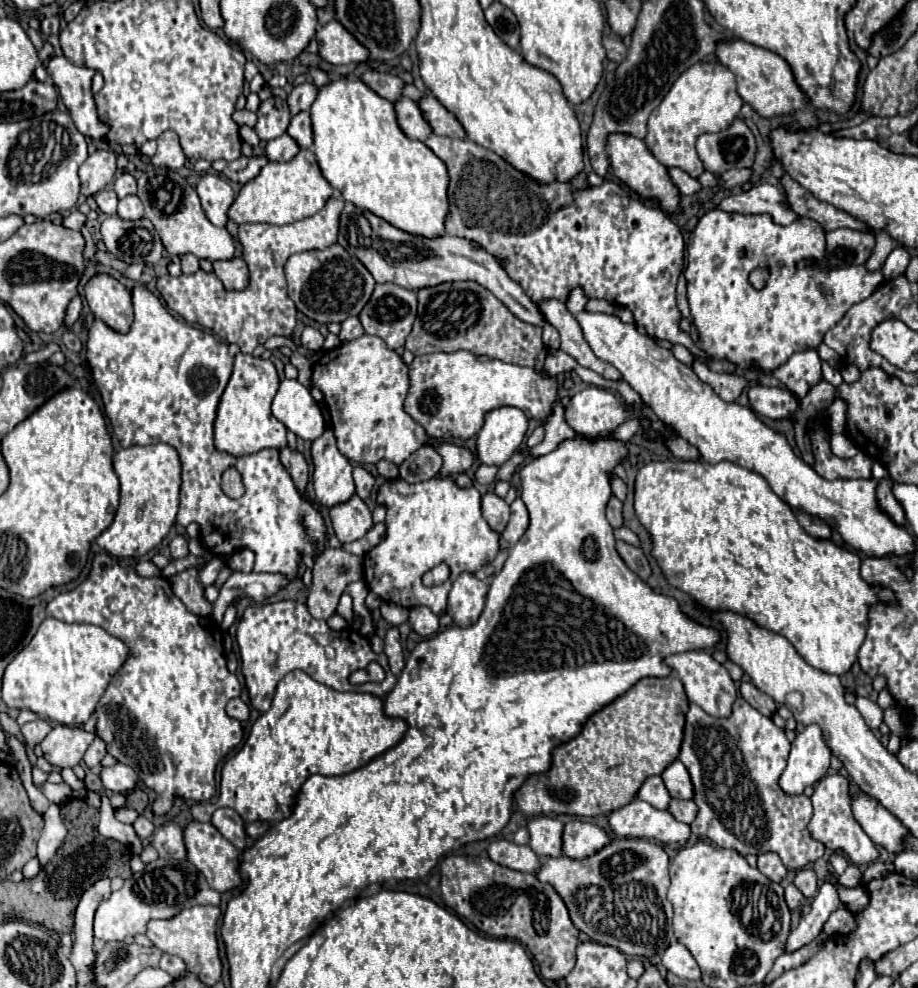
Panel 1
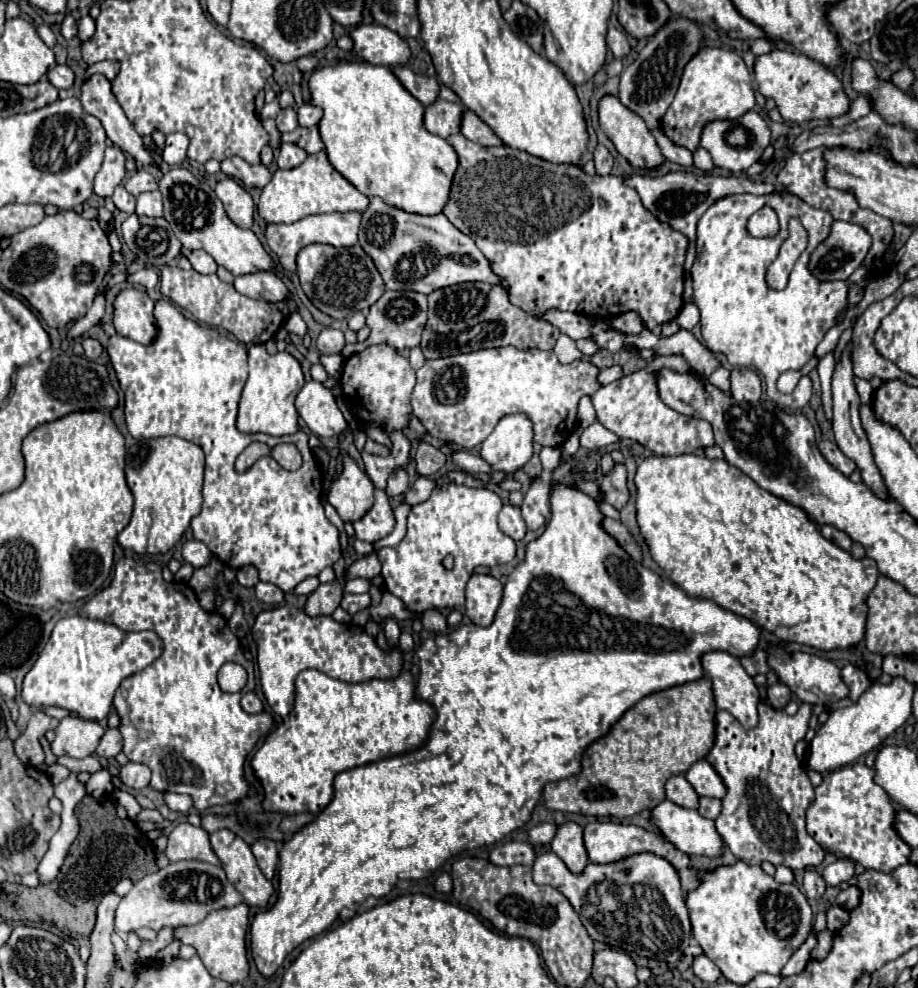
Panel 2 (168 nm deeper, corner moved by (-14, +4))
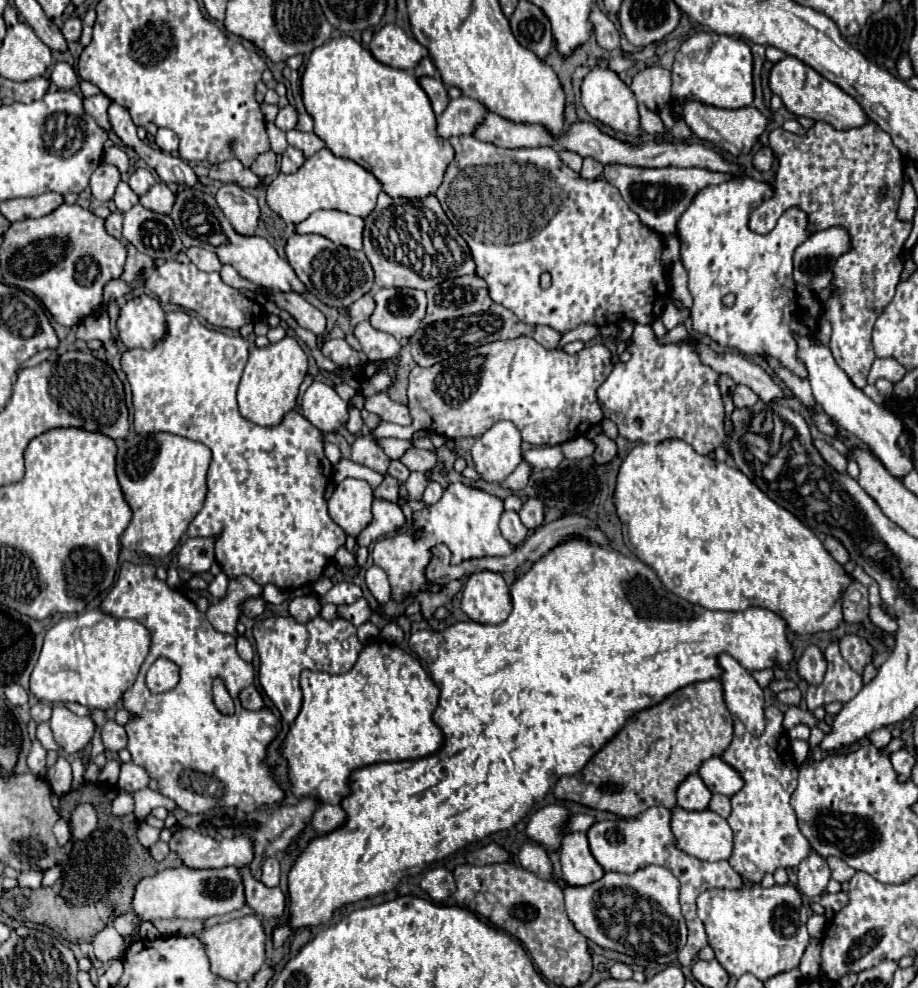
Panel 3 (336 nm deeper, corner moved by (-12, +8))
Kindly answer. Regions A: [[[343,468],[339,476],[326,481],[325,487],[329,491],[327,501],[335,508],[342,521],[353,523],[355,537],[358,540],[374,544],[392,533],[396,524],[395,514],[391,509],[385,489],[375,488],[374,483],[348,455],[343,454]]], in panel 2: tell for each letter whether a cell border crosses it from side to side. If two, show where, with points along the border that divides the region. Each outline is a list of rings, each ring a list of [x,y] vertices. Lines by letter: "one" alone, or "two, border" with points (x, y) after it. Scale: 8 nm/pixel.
A: two, border (375, 488), (373, 490), (374, 499), (371, 507), (353, 523)

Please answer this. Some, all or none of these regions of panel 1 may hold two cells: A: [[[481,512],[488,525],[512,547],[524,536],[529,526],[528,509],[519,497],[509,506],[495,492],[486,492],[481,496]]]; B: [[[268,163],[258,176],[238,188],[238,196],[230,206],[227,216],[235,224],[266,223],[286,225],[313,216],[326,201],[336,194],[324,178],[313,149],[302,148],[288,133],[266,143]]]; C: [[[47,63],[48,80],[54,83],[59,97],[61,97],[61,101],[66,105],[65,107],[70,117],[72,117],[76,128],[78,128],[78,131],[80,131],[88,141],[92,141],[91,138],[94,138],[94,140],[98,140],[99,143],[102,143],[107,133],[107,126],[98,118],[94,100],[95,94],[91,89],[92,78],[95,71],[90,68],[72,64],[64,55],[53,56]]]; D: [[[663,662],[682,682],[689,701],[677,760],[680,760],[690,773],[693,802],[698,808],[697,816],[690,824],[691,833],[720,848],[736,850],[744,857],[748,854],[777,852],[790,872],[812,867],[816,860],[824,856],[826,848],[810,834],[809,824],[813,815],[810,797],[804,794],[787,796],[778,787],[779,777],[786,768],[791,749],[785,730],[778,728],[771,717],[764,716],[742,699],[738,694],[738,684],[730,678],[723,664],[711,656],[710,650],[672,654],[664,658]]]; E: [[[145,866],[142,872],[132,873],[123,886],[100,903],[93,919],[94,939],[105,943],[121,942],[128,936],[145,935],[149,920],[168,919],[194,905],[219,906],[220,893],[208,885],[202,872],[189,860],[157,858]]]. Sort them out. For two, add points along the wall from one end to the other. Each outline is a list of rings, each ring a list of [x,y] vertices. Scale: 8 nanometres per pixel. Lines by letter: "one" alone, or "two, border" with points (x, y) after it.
A: two, border (509, 506), (510, 515), (507, 524), (501, 532)
B: two, border (300, 151), (286, 161), (269, 161)
C: one
D: two, border (738, 694), (732, 703), (730, 712), (726, 716), (712, 715), (695, 703), (689, 703)
E: one

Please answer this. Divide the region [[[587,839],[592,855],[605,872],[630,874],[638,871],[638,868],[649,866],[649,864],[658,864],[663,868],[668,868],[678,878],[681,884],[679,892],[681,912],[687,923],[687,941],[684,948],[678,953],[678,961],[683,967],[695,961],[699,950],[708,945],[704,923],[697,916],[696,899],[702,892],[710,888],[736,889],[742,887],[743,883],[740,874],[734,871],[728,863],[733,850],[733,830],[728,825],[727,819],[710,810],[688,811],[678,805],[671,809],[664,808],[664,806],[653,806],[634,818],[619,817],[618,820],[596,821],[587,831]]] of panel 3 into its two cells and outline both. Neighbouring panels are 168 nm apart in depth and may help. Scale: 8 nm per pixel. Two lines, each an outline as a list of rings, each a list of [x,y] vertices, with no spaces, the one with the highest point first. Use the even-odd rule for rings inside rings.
[[[678,805],[671,808],[670,813],[670,826],[678,849],[699,860],[714,862],[730,859],[733,850],[733,830],[727,819],[710,810],[688,811]]]
[[[653,806],[634,818],[619,817],[618,820],[596,821],[587,831],[587,839],[592,855],[605,872],[630,874],[649,864],[658,864],[663,868],[668,868],[678,878],[681,884],[679,892],[681,912],[687,923],[687,941],[678,953],[678,961],[681,966],[685,967],[697,959],[700,949],[708,945],[704,923],[697,916],[696,899],[710,888],[742,887],[743,879],[738,872],[732,869],[728,860],[714,862],[699,860],[678,849],[670,826],[670,816],[670,809],[664,806]]]

